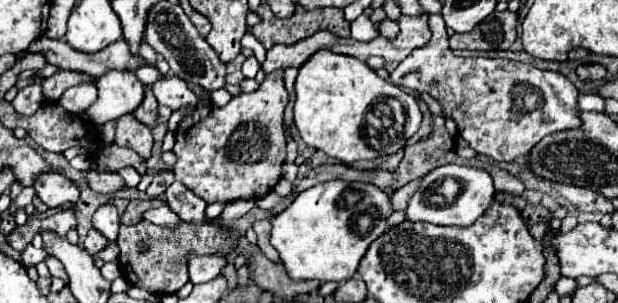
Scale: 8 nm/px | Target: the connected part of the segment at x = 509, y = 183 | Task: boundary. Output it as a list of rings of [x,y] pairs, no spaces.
[[[487,167],[487,171],[491,173],[497,191],[505,191],[505,193],[513,193],[513,195],[521,195],[523,193],[525,185],[515,175],[511,175],[509,171],[505,171],[501,167]]]

